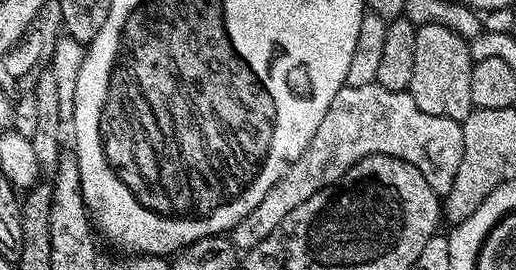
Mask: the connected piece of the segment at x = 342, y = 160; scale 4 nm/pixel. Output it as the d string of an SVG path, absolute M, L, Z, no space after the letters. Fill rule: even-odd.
M376 83L367 87L351 87L346 85L331 99L331 107L327 107L327 115L323 115L323 123L315 130L315 135L311 135L311 143L299 155L299 159L290 161L287 171L263 195L259 207L251 211L247 217L244 217L231 230L231 242L237 251L248 251L267 237L279 223L299 203L307 203L311 195L315 195L323 187L335 185L340 182L344 173L346 173L356 161L362 161L365 157L371 155L387 155L400 161L411 163L431 183L431 187L438 195L444 195L451 191L451 183L455 183L455 174L459 172L459 163L463 160L463 131L461 122L443 119L439 115L427 115L427 111L419 111L415 107L415 99L411 99L408 91L400 93L399 91L387 91L387 87Z

